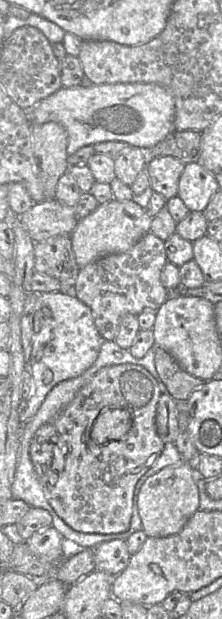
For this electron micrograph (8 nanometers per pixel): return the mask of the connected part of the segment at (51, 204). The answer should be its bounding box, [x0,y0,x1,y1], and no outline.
[18,198,79,242]

